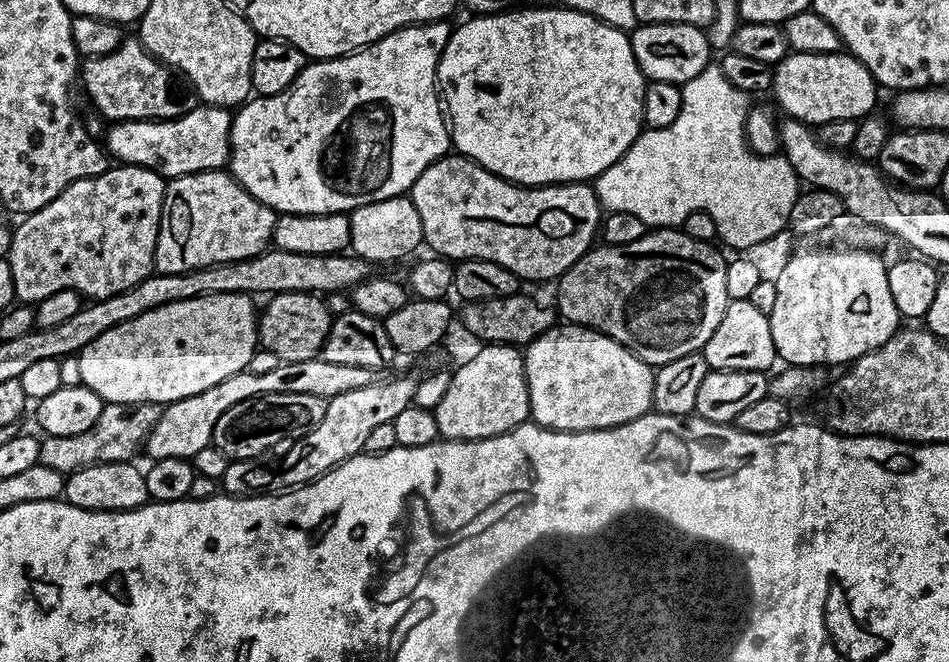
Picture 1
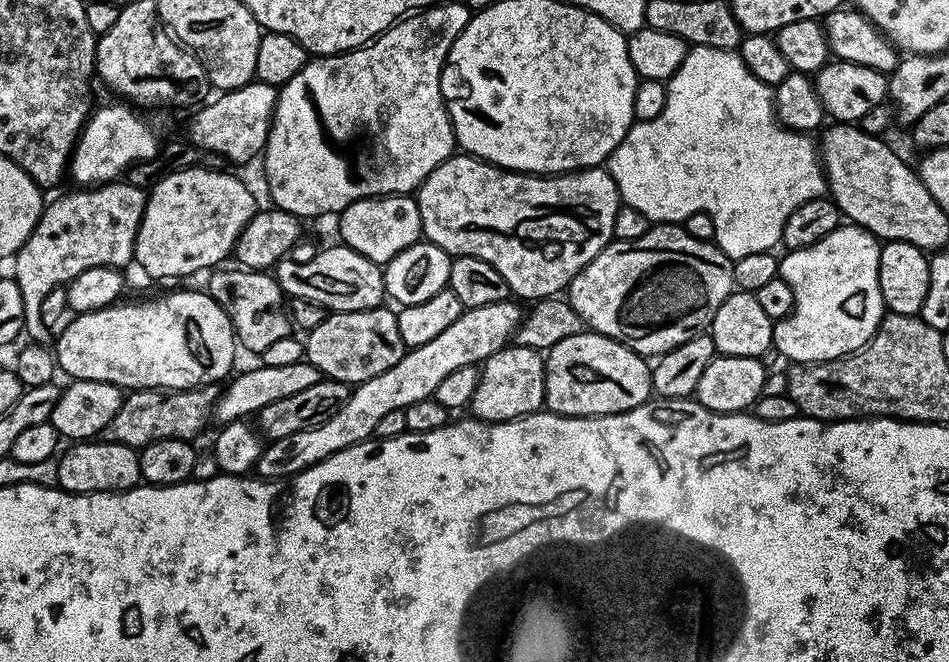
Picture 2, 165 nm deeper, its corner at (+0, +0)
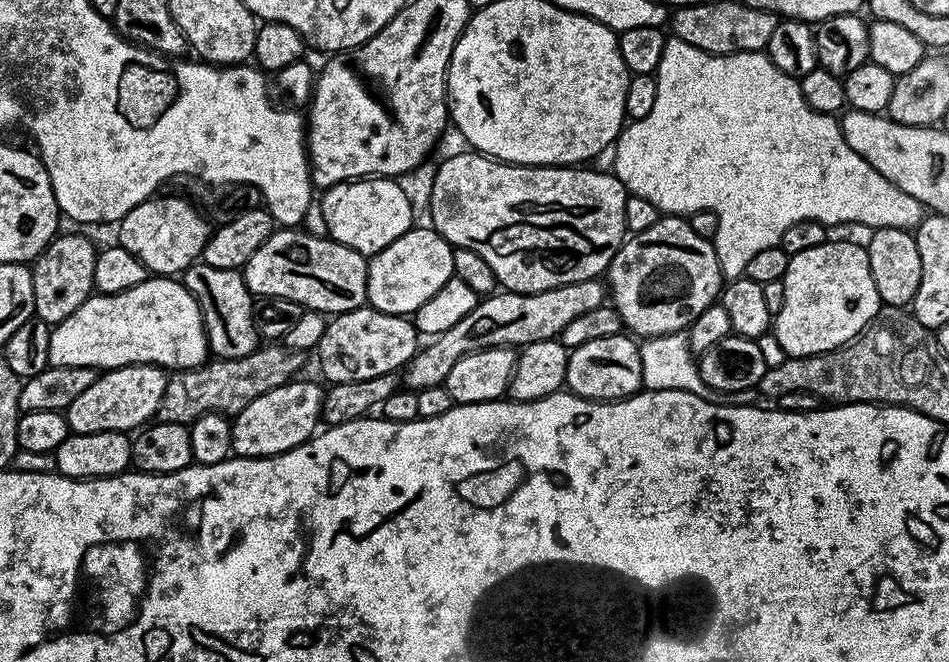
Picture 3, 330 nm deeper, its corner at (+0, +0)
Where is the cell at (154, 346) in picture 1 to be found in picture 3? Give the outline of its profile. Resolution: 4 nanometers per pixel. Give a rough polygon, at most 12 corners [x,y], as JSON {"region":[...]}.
{"region":[[153,275],[52,328],[51,366],[209,359],[198,302]]}

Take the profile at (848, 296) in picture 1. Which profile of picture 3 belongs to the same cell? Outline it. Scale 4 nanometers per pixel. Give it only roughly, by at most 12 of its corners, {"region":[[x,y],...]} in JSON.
{"region":[[863,243],[790,257],[785,357],[844,347],[882,307]]}

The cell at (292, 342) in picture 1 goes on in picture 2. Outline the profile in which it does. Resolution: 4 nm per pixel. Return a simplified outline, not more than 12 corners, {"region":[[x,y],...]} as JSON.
{"region":[[221,267],[206,291],[239,347],[263,354],[293,335],[271,271]]}

